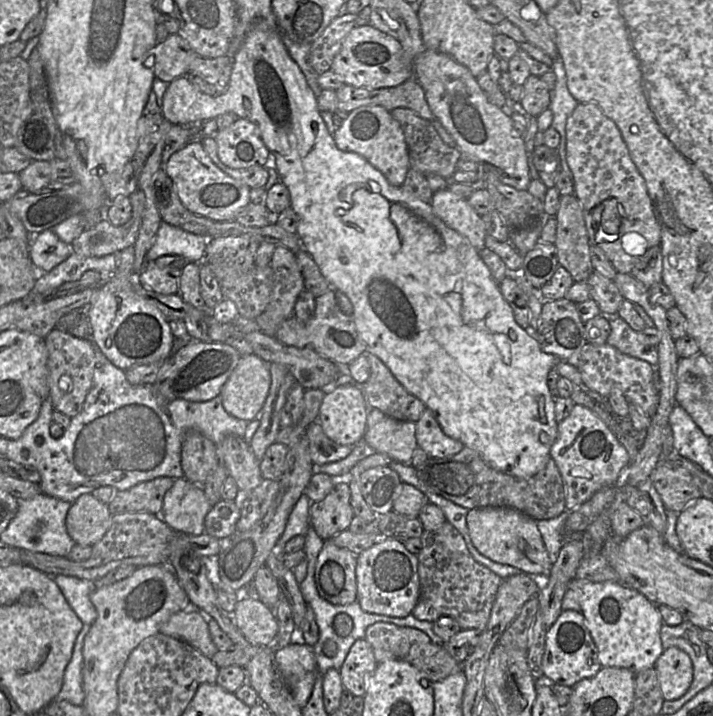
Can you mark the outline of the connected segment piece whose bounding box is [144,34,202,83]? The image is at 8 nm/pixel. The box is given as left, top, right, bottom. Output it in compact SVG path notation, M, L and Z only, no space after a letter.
M172 34L150 50L144 65L153 68L155 77L169 83L178 77L187 76L189 65L196 57L202 56L178 34Z

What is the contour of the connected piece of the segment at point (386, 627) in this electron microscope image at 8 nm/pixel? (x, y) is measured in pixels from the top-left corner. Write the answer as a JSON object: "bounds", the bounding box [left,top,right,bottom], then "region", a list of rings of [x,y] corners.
{"bounds":[364,622,462,682],"region":[[[377,622],[366,629],[364,639],[371,645],[376,662],[387,660],[407,662],[422,672],[423,678],[430,682],[443,680],[462,668],[444,646],[434,644],[426,633],[415,628]]]}

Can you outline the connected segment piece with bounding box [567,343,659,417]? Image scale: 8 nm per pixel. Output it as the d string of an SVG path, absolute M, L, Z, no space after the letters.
M586 343L579 353L573 355L567 362L578 369L584 384L601 396L608 397L612 391L621 391L629 403L638 405L648 416L652 417L656 412L659 403L658 372L650 363L626 355L607 343L602 345Z

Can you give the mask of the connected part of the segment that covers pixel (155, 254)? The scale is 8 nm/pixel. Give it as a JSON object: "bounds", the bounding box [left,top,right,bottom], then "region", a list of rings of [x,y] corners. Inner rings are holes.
{"bounds":[147,221,205,263],"region":[[[162,221],[147,257],[149,262],[165,255],[177,255],[188,262],[200,263],[204,260],[205,249],[203,236],[186,232]]]}

